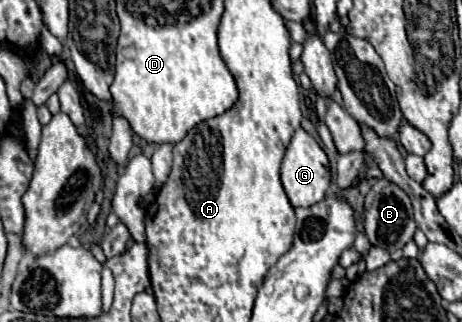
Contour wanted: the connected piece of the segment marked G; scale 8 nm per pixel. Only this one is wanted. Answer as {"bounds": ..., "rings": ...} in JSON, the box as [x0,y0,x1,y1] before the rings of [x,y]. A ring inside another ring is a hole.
{"bounds":[281,129,331,207],"rings":[[[297,129],[285,151],[283,165],[281,165],[281,183],[285,187],[289,203],[293,207],[311,207],[319,203],[329,189],[329,177],[331,177],[329,159],[325,151],[319,147],[319,143],[309,133],[305,133],[303,129]]]}

